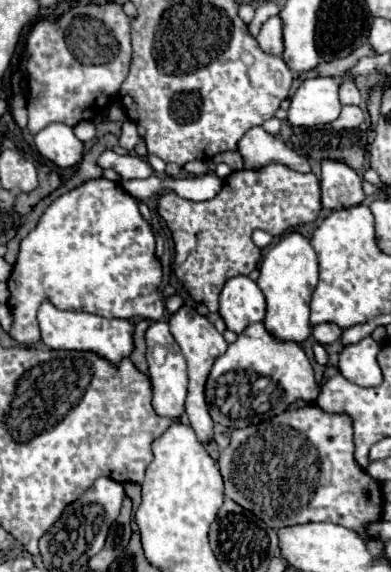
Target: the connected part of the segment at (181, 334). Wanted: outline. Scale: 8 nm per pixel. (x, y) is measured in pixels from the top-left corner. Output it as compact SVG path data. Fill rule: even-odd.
M182 305L176 313L170 315L170 333L174 335L176 343L180 345L182 349L182 355L186 357L188 361L188 395L186 395L186 415L190 419L190 425L192 429L196 431L198 439L202 443L206 443L208 439L212 439L212 419L208 415L208 407L206 407L206 401L204 401L204 383L206 383L206 377L212 369L212 363L216 361L216 357L220 357L228 343L224 341L222 333L216 331L216 327L206 319L202 317L194 307L190 305Z

